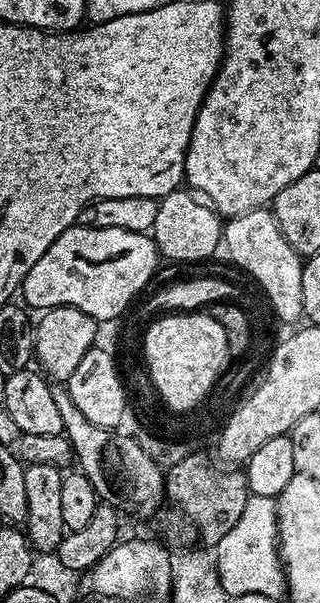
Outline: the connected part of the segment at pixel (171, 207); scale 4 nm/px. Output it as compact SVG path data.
M179 187L159 200L152 236L165 260L167 257L170 261L206 261L223 244L224 221L205 200Z

